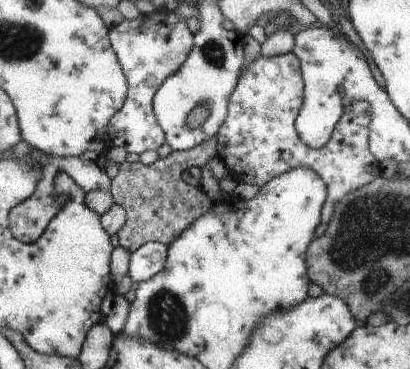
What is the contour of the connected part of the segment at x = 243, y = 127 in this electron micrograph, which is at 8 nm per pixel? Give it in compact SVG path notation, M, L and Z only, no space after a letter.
M293 53L280 56L260 55L240 73L237 85L231 92L228 101L228 114L220 127L216 139L216 156L225 161L228 171L239 182L265 185L274 177L295 168L311 169L326 185L326 200L322 209L321 223L329 223L336 203L348 193L354 192L364 185L381 177L380 161L370 152L368 146L371 108L368 101L357 100L345 104L345 112L338 119L330 140L322 147L311 149L305 144L294 128L294 121L304 102L304 79L299 58Z

